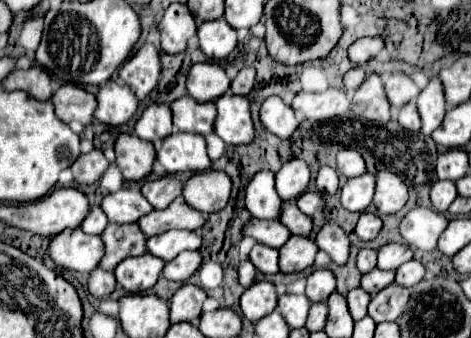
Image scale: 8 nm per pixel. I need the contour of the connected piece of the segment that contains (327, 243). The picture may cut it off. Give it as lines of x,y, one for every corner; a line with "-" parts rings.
327,220
321,226
321,230
317,232
315,242
319,244
319,250
325,250
335,264
343,266
347,262
347,256
349,256
349,238
341,230
339,224

